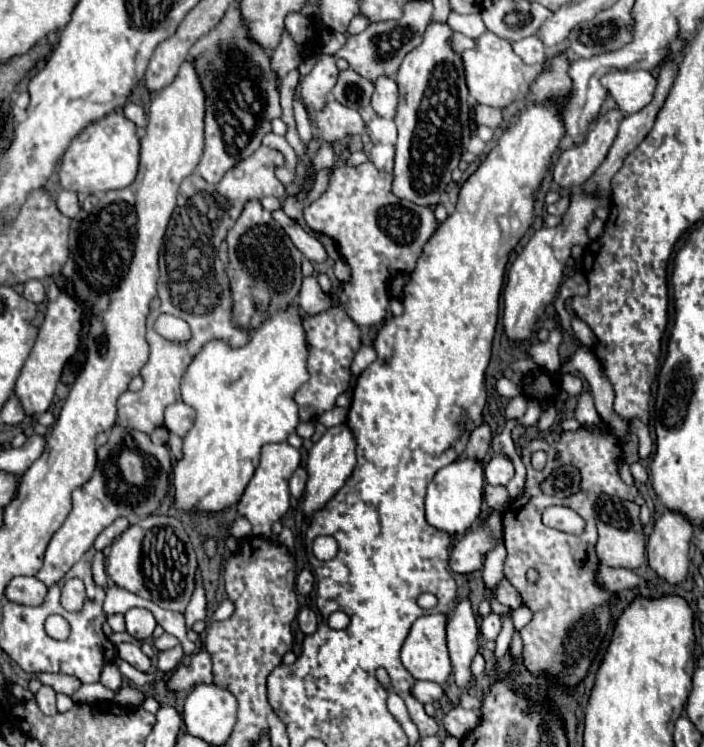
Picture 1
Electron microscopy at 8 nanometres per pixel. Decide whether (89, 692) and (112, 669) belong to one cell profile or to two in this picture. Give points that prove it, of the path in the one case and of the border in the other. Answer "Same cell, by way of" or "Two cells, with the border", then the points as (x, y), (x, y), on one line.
Two cells, with the border (100, 681), (104, 686), (110, 688), (110, 690), (117, 691)

